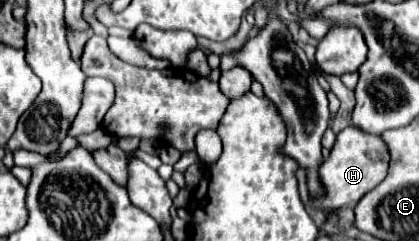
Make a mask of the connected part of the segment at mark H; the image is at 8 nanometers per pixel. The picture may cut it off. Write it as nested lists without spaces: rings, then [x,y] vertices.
[[[351,124],[337,134],[337,142],[331,150],[331,156],[323,162],[323,168],[319,170],[323,176],[323,184],[327,184],[327,196],[323,196],[323,200],[311,200],[311,206],[321,212],[323,208],[351,208],[387,176],[389,148],[381,136],[367,134]]]

